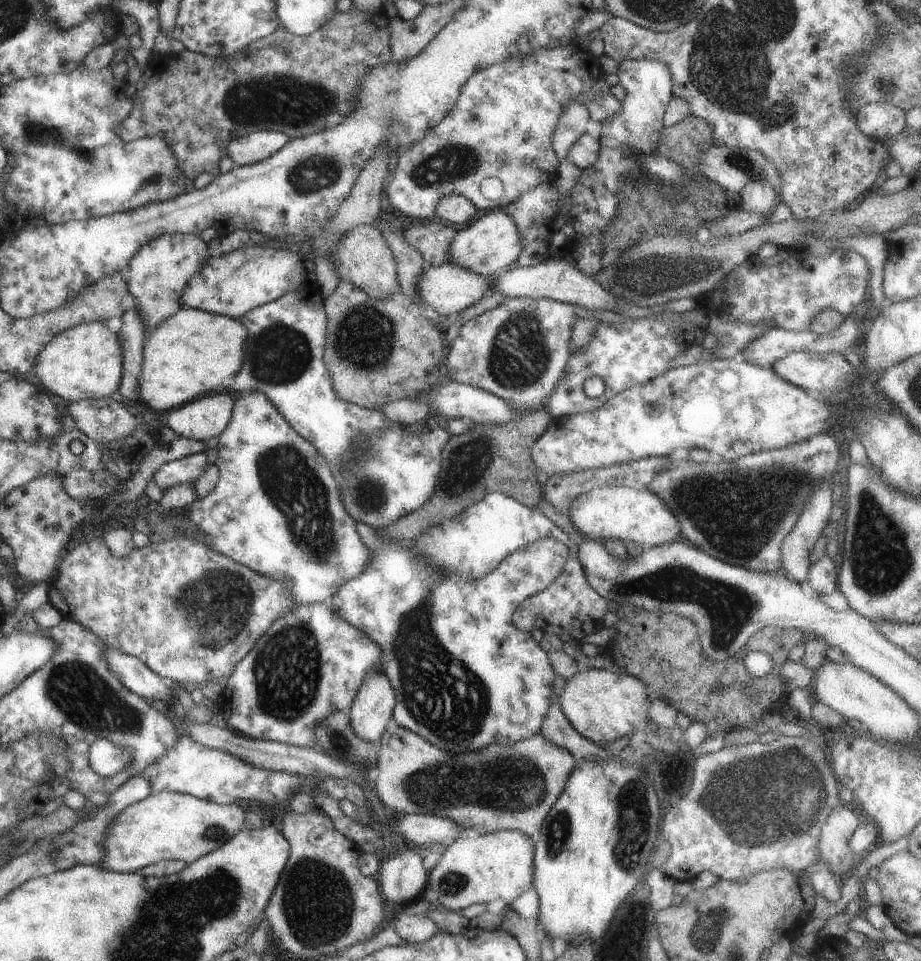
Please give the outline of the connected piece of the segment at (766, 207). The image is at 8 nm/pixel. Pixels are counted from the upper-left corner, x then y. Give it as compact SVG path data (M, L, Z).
M765 178L747 179L739 197L738 210L755 212L765 217L772 212L777 203L777 192L771 188L771 184L765 182Z

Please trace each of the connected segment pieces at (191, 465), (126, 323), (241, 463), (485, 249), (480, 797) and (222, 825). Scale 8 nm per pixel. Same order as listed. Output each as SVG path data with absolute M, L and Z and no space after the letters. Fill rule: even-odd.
M205 452L191 454L163 464L155 470L150 480L162 490L179 483L193 484L205 472L207 465Z
M129 293L123 296L119 308L123 308L123 314L121 314L121 328L116 334L122 352L122 373L117 394L128 402L135 402L138 401L137 376L141 368L145 324L139 318L139 310L135 308L135 300Z
M247 392L241 394L237 400L234 400L231 420L229 420L225 430L219 434L217 440L217 457L214 463L219 474L219 478L216 480L217 484L209 494L191 502L184 511L186 518L189 518L189 522L203 536L203 544L206 547L210 547L217 554L228 556L234 562L246 566L267 578L271 578L271 580L285 580L292 593L293 602L299 604L313 604L314 602L323 602L323 600L330 599L342 584L345 584L351 578L355 578L355 576L359 576L367 568L367 562L371 560L371 552L361 544L361 540L355 532L354 520L345 512L345 508L341 504L336 475L327 462L319 456L319 452L287 424L287 420L275 410L275 406L265 398L264 394Z
M500 209L484 211L483 216L475 218L469 226L459 229L453 236L449 244L449 262L475 274L491 276L514 265L521 248L521 238L513 220Z
M389 720L378 741L381 748L376 753L373 786L375 794L389 813L441 816L453 820L472 834L515 830L525 836L534 837L549 808L563 792L567 778L577 764L565 748L549 744L541 733L518 740L515 744L489 744L487 748L475 752L447 754L414 732Z
M173 791L149 793L109 820L103 830L103 858L96 866L131 873L159 861L181 861L186 865L227 842L242 828L244 814L235 803L215 804Z

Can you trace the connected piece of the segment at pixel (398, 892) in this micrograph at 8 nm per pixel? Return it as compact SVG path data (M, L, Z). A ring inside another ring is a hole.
M411 847L407 850L397 853L393 858L389 858L384 863L380 863L378 873L376 874L377 886L379 886L379 896L384 901L393 902L405 906L410 900L422 893L425 886L425 879L428 872L421 865L422 858Z

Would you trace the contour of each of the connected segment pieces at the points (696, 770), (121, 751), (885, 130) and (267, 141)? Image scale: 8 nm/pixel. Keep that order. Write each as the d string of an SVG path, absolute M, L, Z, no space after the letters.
M780 735L768 743L761 743L757 740L743 746L722 746L719 750L699 755L697 760L695 760L695 764L693 764L689 790L661 818L661 826L658 827L658 838L667 842L670 847L670 853L667 856L667 860L664 860L658 869L665 876L673 878L676 882L685 881L690 883L703 870L714 874L719 881L741 880L743 876L751 876L755 872L767 872L771 868L787 868L791 872L800 872L818 857L816 848L819 831L827 816L831 814L831 810L835 806L839 806L841 802L839 788L839 782L836 780L827 761L823 757L823 749L810 735L809 738Z
M99 738L93 744L88 745L89 768L99 775L117 774L129 762L131 762L131 754L127 754L125 748L119 748L105 738Z
M871 102L855 113L857 128L868 137L880 140L883 136L904 132L905 111L886 102Z
M257 131L228 139L223 154L231 158L233 165L250 165L275 154L289 141L289 136L283 132Z

